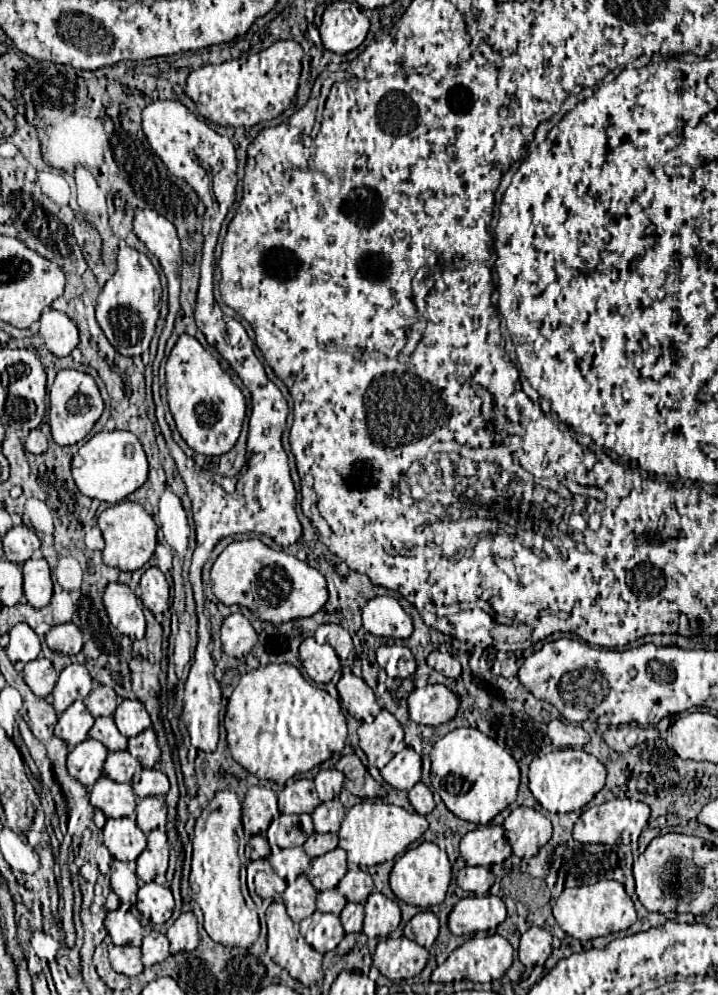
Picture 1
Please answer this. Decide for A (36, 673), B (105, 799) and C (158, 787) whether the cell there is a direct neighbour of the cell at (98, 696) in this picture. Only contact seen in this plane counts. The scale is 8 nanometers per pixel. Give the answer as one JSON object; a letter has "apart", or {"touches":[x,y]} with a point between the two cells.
{"A":"apart","B":"apart","C":"apart"}

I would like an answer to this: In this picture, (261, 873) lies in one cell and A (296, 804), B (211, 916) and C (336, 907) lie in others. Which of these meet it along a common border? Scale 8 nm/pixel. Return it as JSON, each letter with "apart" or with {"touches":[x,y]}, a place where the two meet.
{"A":"apart","B":{"touches":[247,887]},"C":"apart"}

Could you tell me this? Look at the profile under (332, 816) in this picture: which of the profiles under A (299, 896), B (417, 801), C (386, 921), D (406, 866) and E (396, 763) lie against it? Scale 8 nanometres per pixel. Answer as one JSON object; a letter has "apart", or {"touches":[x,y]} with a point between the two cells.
{"A":"apart","B":"apart","C":"apart","D":"apart","E":"apart"}

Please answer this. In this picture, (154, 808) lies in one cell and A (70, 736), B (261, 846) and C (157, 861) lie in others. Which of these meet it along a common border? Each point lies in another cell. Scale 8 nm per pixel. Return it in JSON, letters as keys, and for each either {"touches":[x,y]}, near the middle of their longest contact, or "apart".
{"A":"apart","B":"apart","C":{"touches":[157,829]}}

